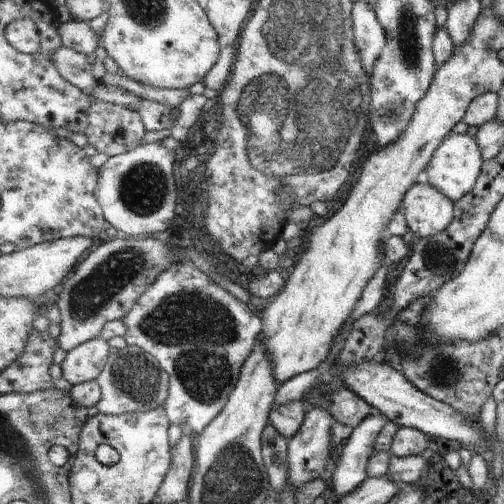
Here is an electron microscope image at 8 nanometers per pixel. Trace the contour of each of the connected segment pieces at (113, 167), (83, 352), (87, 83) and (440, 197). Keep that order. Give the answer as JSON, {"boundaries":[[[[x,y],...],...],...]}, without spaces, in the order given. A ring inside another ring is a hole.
{"boundaries":[[[[158,142],[147,143],[135,150],[108,157],[108,160],[99,168],[99,180],[96,196],[102,203],[102,208],[109,225],[119,232],[125,232],[129,237],[146,237],[157,232],[165,232],[175,218],[175,200],[177,200],[177,186],[173,178],[173,162],[175,150],[168,150]]],[[[97,337],[68,352],[61,363],[65,380],[73,385],[96,381],[111,354],[107,341]]],[[[61,47],[51,54],[51,60],[59,69],[61,76],[82,89],[87,95],[93,94],[102,72],[98,64],[91,64],[86,54],[81,54],[69,47]]],[[[422,178],[407,191],[403,202],[409,228],[419,238],[445,232],[454,220],[454,201]]]]}

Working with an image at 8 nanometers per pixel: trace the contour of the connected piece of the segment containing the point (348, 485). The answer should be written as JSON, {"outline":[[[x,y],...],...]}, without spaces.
{"outline":[[[385,414],[367,416],[354,428],[342,449],[340,459],[332,474],[332,489],[341,499],[359,488],[368,479],[367,466],[373,453],[377,437],[387,426]]]}

